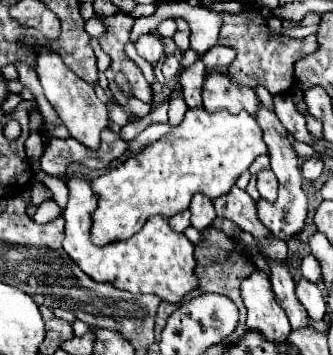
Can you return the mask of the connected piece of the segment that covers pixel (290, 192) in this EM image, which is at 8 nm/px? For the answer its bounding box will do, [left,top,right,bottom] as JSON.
[256,104,308,240]

